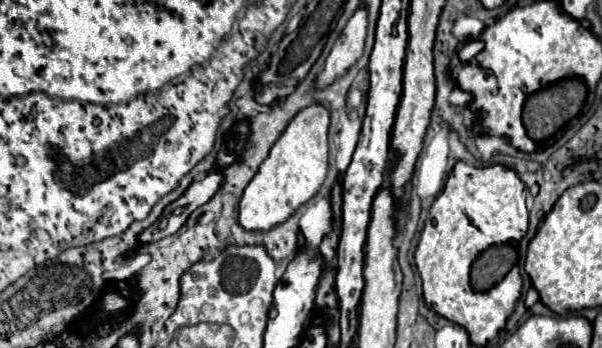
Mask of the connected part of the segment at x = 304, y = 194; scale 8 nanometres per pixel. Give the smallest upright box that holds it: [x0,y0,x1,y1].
[239,102,329,230]

